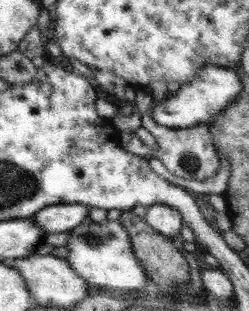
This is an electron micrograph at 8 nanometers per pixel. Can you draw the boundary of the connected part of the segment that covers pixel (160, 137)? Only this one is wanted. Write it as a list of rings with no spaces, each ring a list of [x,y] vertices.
[[[151,109],[141,117],[141,126],[147,129],[157,141],[157,148],[152,150],[151,156],[159,159],[167,171],[177,177],[188,177],[188,179],[199,179],[211,177],[220,170],[219,153],[213,145],[210,126],[211,122],[201,122],[199,125],[184,128],[171,128],[153,121]]]

